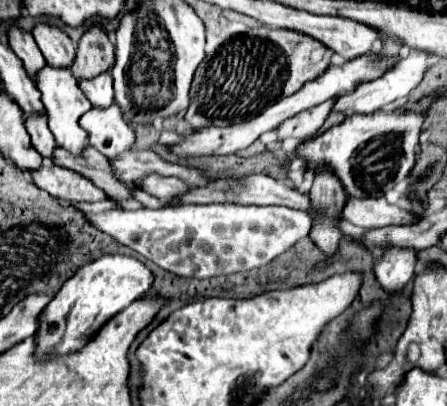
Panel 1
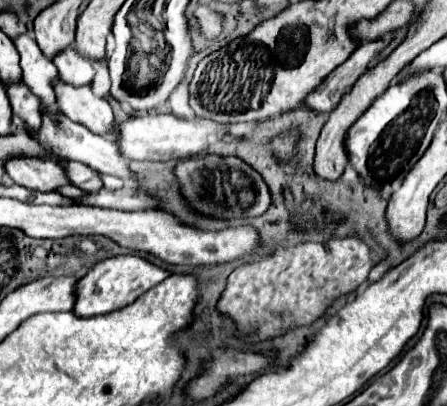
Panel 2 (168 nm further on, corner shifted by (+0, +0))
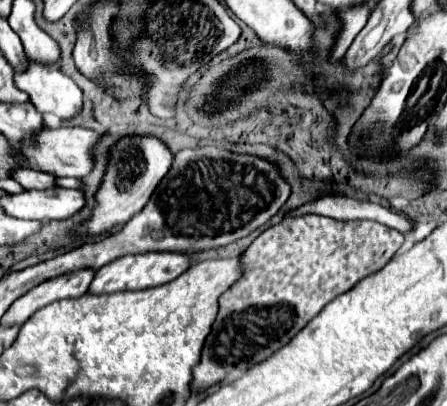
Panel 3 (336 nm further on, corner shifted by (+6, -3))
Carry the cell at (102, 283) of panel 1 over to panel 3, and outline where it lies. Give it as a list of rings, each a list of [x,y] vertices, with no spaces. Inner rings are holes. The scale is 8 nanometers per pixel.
[[[138,253],[138,255],[124,255],[104,267],[100,267],[88,287],[90,295],[102,295],[102,293],[116,293],[116,291],[140,291],[164,285],[172,279],[176,279],[180,273],[184,273],[190,267],[188,255],[182,253]]]

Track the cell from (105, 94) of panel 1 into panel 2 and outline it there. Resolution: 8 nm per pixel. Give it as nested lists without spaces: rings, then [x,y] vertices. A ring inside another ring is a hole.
[[[74,46],[58,52],[52,58],[52,62],[58,68],[60,80],[66,84],[82,86],[82,84],[90,84],[90,80],[94,78],[94,68],[92,68],[90,60],[84,58]]]

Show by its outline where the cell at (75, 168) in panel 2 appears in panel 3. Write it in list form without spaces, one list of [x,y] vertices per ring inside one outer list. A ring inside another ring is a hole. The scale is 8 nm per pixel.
[[[20,169],[14,173],[14,179],[24,187],[24,189],[44,189],[44,187],[56,187],[56,175],[46,173],[46,171],[36,171],[36,169]]]

